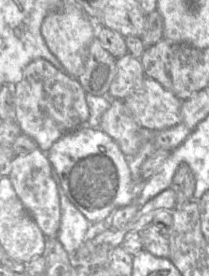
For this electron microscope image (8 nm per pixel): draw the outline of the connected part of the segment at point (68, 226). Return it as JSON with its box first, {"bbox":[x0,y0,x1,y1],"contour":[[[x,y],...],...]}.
{"bbox":[52,167,89,255],"contour":[[[53,167],[52,178],[55,180],[60,199],[60,227],[57,238],[65,251],[71,255],[84,243],[89,221],[69,200]]]}

